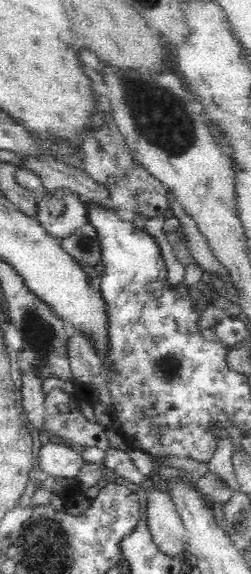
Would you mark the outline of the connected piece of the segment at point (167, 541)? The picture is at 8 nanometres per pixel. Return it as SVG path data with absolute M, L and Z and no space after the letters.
M147 490L147 516L153 542L169 558L185 557L186 530L167 492Z

